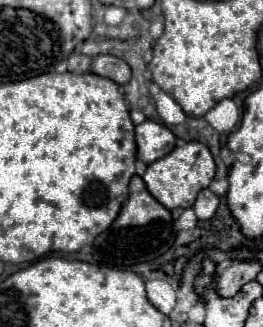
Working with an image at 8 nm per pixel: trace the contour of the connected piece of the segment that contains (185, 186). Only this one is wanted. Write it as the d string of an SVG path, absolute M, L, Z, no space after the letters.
M189 141L183 147L175 147L163 159L151 163L143 175L143 181L151 191L151 195L159 199L159 203L163 203L167 209L177 209L177 207L187 209L193 207L197 193L209 187L213 177L215 177L215 161L209 149L199 141Z

